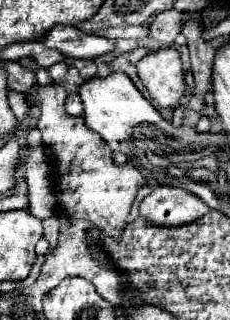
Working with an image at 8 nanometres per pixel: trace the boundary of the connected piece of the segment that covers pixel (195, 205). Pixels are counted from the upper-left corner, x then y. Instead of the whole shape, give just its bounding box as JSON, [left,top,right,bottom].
[141,186,209,226]

